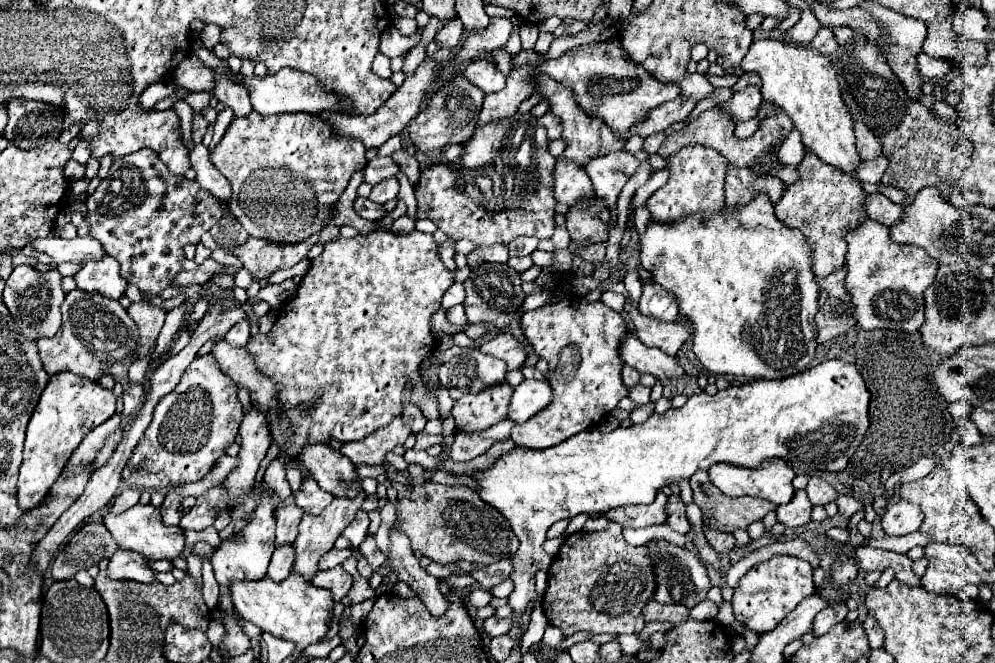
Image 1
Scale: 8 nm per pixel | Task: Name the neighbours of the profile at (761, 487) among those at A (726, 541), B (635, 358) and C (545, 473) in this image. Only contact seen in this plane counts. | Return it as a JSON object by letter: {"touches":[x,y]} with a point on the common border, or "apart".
{"A":"apart","B":"apart","C":{"touches":[758,466]}}

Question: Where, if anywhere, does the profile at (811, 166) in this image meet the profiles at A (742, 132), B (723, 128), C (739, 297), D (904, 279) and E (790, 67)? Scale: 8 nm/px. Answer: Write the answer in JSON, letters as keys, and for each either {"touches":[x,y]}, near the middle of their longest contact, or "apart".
{"A":"apart","B":{"touches":[797,180]},"C":{"touches":[803,237]},"D":{"touches":[846,241]},"E":{"touches":[828,163]}}

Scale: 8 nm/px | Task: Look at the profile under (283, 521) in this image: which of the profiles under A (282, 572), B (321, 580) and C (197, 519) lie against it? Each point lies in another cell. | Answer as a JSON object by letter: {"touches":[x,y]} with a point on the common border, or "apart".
{"A":{"touches":[283,545]},"B":"apart","C":"apart"}

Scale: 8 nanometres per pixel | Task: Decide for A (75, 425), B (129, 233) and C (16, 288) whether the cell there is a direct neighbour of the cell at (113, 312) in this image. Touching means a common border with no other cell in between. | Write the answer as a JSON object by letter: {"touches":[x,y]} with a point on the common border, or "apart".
{"A":{"touches":[77,375]},"B":"apart","C":{"touches":[60,320]}}

